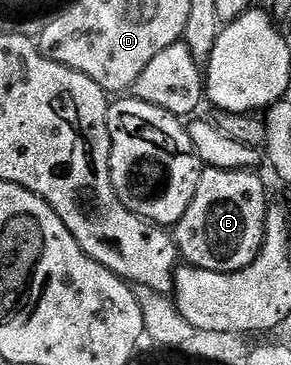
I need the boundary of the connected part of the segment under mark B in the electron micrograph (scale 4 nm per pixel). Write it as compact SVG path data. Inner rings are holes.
M206 167L203 170L200 185L196 185L196 197L192 197L192 205L188 205L188 213L184 213L184 217L180 217L180 221L172 228L174 244L178 247L179 256L189 266L220 273L232 273L256 261L256 257L262 251L262 242L266 236L266 208L268 206L266 187L262 184L258 173L254 169L237 171L236 169Z

